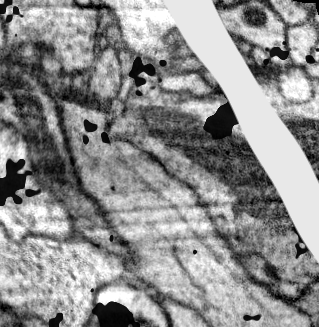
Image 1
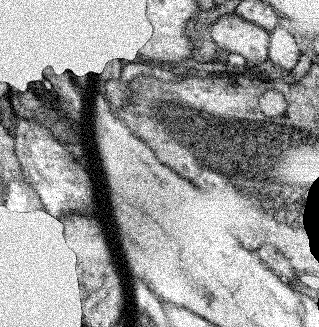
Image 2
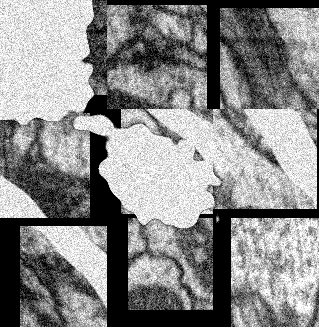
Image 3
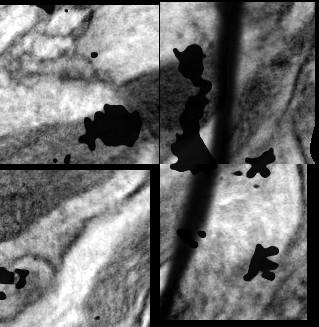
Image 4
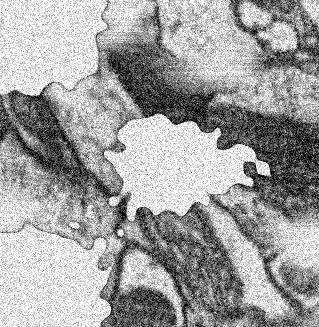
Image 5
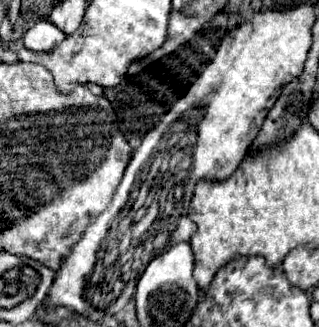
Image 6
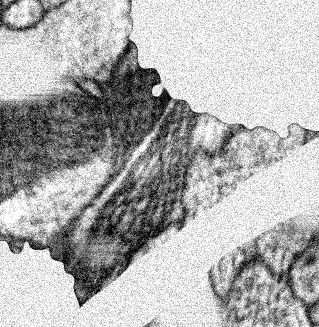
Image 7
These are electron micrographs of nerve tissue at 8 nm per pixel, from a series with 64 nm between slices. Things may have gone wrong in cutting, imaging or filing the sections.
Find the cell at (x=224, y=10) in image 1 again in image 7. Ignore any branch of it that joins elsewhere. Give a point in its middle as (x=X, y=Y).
(x=26, y=13)

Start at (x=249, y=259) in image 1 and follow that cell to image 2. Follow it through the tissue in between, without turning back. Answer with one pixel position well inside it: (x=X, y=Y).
(x=272, y=259)

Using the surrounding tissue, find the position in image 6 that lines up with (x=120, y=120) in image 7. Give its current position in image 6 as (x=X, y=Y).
(x=123, y=123)

